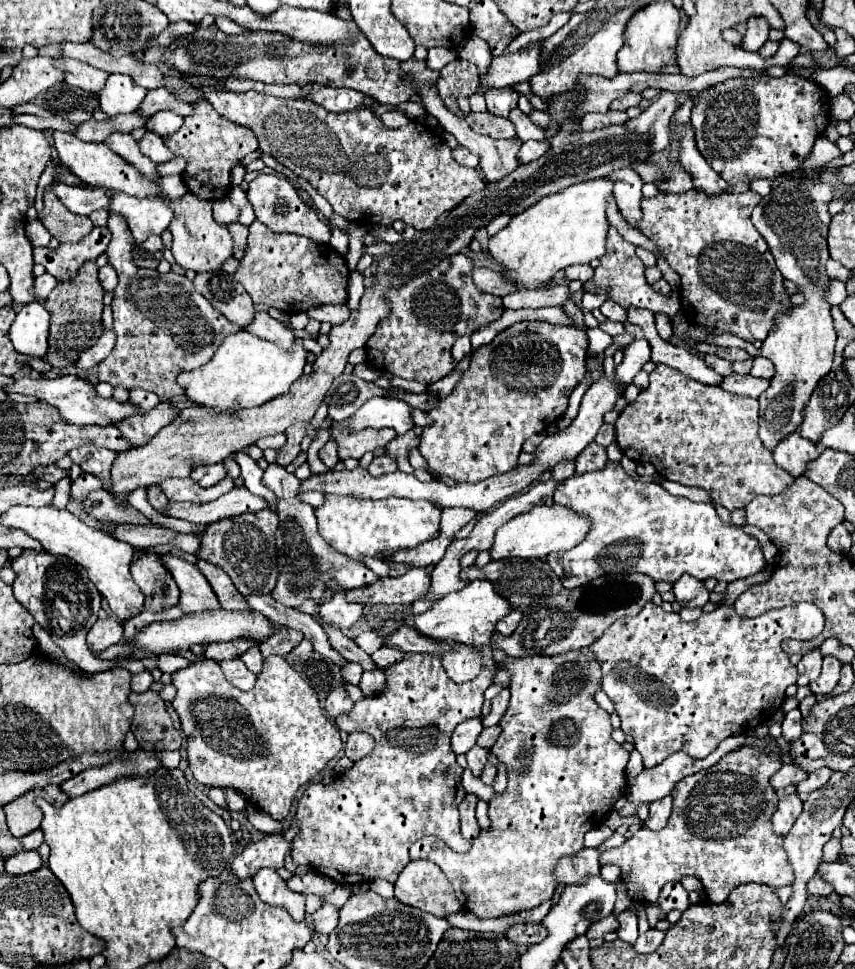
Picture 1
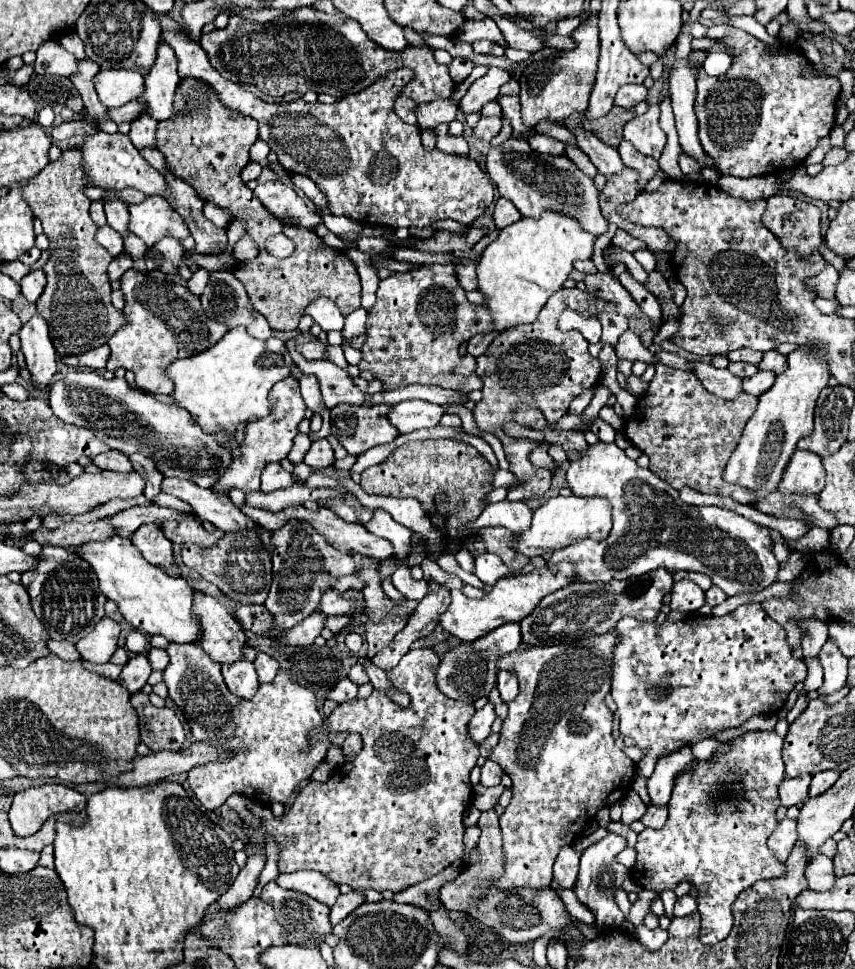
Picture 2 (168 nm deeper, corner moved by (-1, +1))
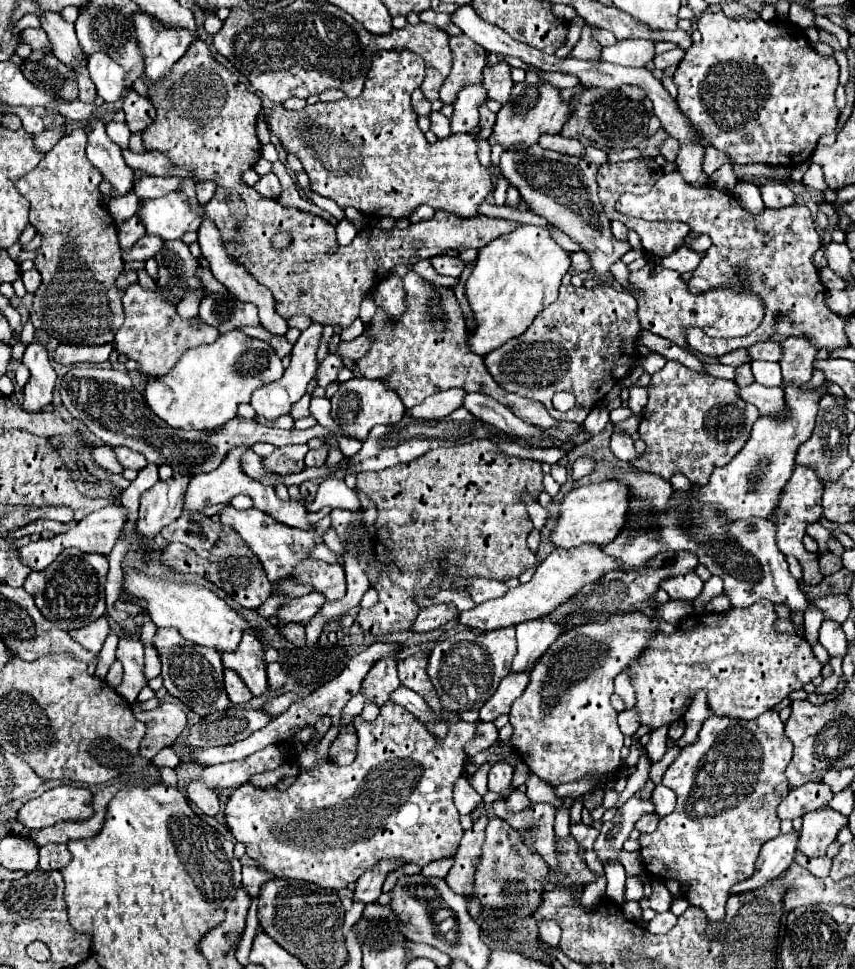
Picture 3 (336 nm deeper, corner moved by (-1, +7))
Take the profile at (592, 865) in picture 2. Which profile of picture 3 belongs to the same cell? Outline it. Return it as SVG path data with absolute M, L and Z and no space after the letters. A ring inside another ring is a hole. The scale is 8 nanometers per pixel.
M635 793L625 805L621 805L615 813L615 817L607 823L603 823L601 833L595 841L595 853L597 857L605 861L617 861L615 855L621 851L621 845L625 839L629 839L629 833L633 831L639 817L655 813L655 805L651 797L641 797L641 793Z

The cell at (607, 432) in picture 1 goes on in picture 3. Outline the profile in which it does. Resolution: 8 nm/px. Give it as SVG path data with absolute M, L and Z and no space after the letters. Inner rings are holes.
M595 407L589 417L583 423L583 429L591 435L597 435L599 431L603 431L603 427L609 423L609 411L607 407Z

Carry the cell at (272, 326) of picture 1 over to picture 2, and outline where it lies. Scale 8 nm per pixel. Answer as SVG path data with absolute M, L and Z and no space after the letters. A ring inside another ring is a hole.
M301 333L297 337L293 337L297 351L305 357L305 359L323 359L327 345L319 343L317 337L313 337L311 333Z

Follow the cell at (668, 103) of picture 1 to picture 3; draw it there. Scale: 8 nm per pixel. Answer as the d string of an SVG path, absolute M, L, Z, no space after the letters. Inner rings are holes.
M667 139L663 145L661 145L661 155L667 159L667 161L675 161L677 159L677 153L679 153L679 141L673 141L673 139Z

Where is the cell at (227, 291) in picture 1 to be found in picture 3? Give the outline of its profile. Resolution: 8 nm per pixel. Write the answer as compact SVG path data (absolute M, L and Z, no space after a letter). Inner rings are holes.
M209 293L201 301L199 317L203 323L217 327L219 333L237 329L241 325L259 325L259 315L255 305L239 303L235 299L225 299L223 293Z

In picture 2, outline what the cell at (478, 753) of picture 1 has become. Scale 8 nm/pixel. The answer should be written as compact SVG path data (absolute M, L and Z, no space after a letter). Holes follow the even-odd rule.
M487 759L487 761L483 763L483 767L481 767L481 785L485 785L485 787L499 785L499 783L501 783L501 775L503 775L501 767L499 767L495 761Z

